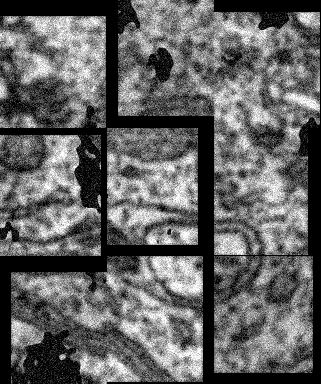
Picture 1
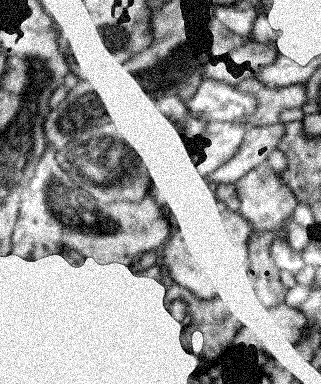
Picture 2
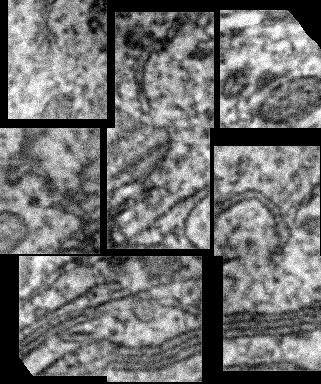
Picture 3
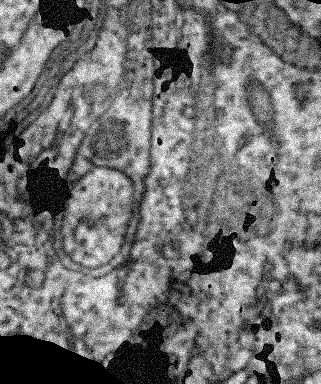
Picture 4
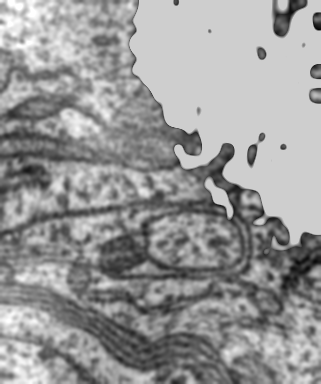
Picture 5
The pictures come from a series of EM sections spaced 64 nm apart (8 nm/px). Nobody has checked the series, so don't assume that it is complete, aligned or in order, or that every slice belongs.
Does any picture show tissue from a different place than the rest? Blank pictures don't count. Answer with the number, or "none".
2

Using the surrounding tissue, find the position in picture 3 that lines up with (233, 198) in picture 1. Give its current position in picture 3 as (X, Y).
(232, 174)

